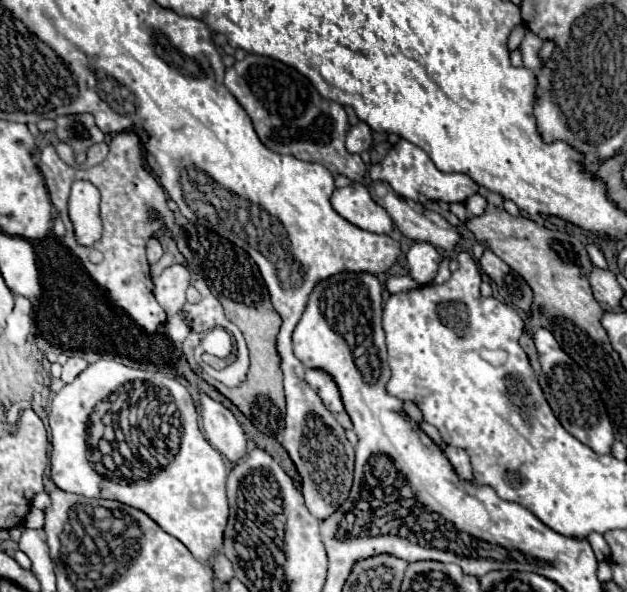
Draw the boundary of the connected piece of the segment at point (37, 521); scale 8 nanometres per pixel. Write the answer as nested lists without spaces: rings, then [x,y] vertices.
[[[31,508],[25,516],[25,522],[23,522],[25,528],[43,528],[43,512],[37,510],[37,508]]]

